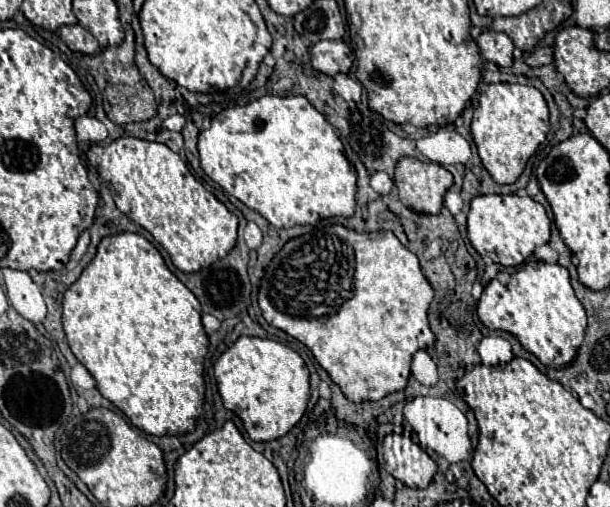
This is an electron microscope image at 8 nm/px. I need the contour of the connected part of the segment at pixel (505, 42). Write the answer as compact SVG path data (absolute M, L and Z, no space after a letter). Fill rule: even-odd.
M483 31L477 37L477 45L481 51L481 57L489 63L495 63L497 67L511 67L513 63L513 41L509 39L507 33L497 33L497 31Z

